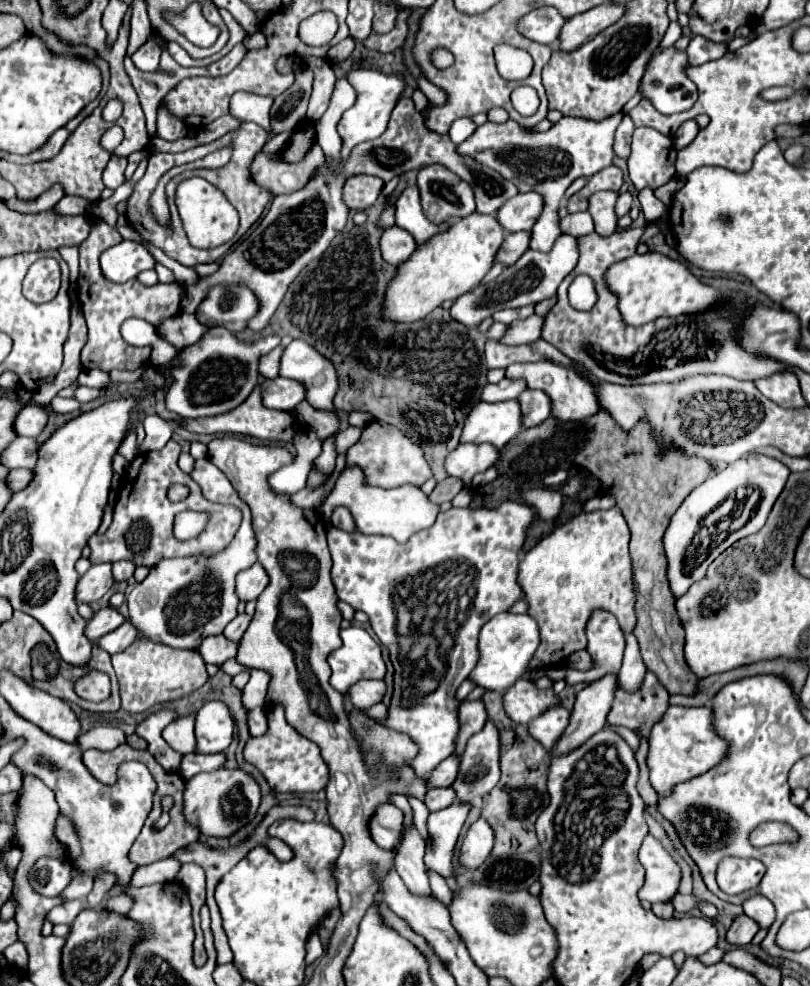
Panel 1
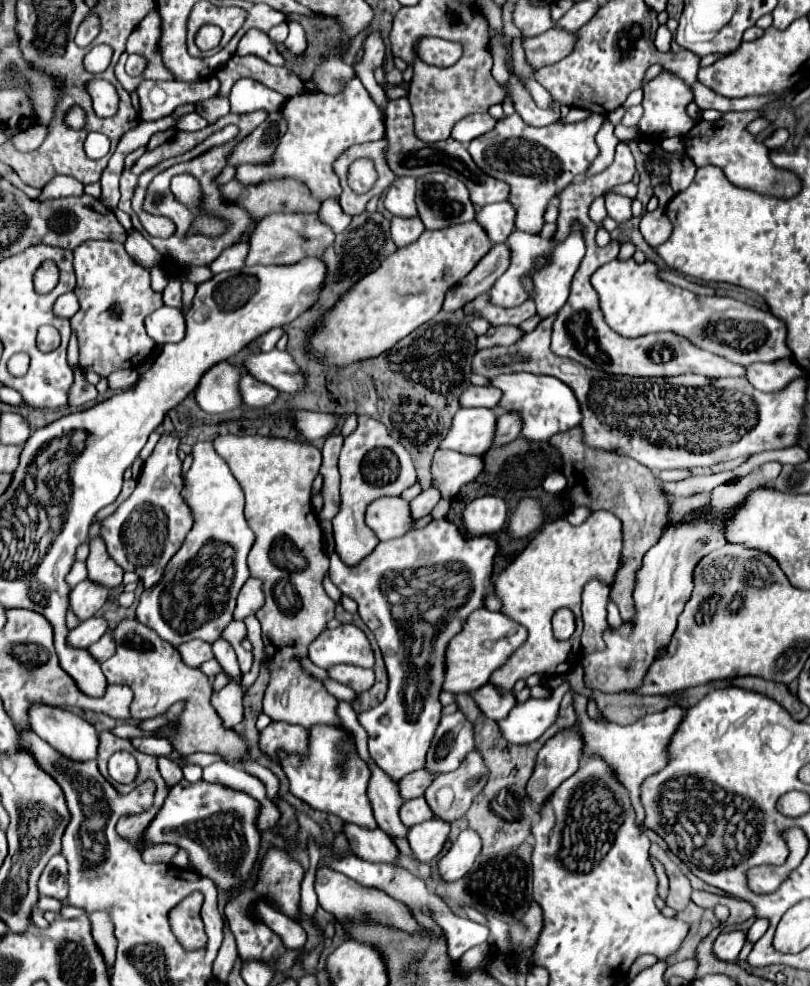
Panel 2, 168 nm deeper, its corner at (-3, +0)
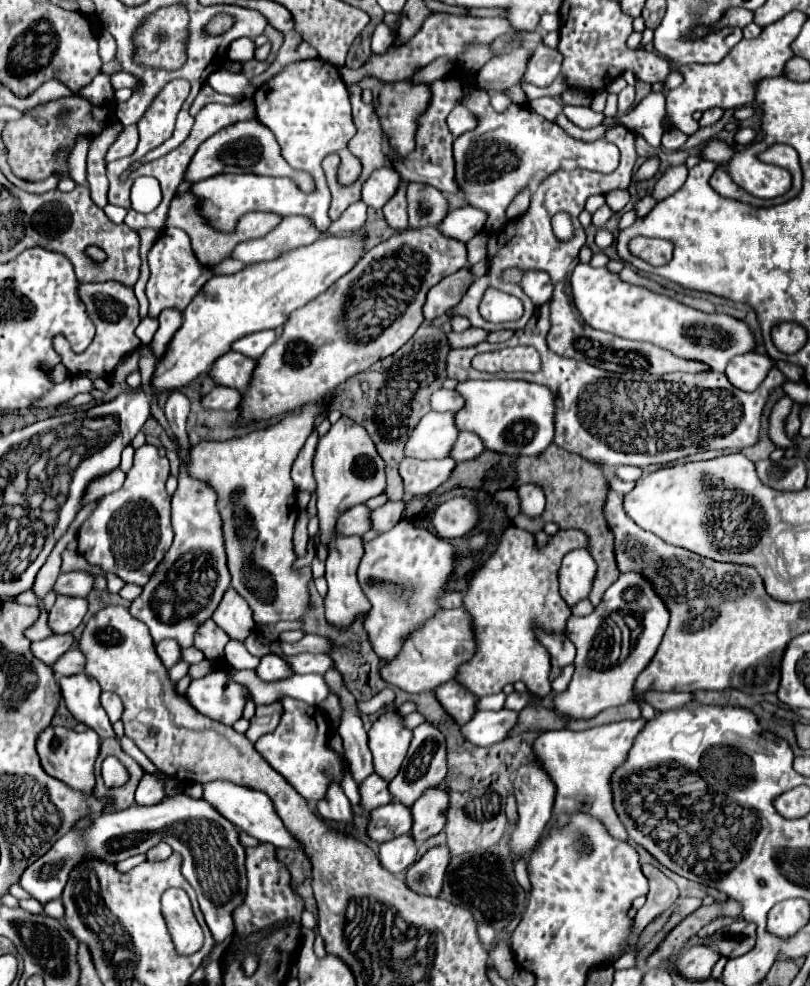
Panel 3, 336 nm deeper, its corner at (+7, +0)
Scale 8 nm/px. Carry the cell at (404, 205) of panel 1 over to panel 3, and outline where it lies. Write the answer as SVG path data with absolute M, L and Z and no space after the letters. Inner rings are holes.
M383 166L381 170L373 172L365 182L361 200L371 208L383 208L393 198L399 184L401 184L401 176L391 166Z

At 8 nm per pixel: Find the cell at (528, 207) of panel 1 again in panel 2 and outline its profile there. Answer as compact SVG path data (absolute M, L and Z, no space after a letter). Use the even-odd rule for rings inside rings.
M497 202L497 204L487 204L487 208L479 208L475 214L475 220L483 226L487 232L489 240L495 244L503 244L513 226L515 220L515 208L509 202Z

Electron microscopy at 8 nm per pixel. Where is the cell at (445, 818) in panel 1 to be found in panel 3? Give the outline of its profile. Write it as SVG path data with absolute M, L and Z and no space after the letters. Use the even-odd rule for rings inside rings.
M403 834L389 842L383 842L379 848L381 866L393 874L407 870L415 862L415 858L417 858L417 844L411 834Z

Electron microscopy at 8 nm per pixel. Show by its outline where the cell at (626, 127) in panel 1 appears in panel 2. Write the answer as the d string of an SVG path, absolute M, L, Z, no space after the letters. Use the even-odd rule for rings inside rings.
M637 104L637 106L631 106L631 108L625 110L625 116L623 116L621 122L623 122L625 126L637 126L639 120L641 120L641 116L643 116L643 108Z

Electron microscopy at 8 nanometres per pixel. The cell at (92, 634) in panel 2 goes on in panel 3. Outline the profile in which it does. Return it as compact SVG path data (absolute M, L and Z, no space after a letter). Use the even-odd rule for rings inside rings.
M53 634L45 640L39 640L39 642L33 642L31 648L33 648L33 654L43 660L45 664L53 666L75 642L75 636L73 634Z

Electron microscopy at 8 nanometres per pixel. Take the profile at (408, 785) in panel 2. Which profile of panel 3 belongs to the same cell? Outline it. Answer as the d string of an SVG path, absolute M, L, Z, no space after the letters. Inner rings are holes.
M377 774L369 776L369 780L365 780L365 784L361 784L359 794L361 794L361 806L365 810L373 810L373 808L389 804L393 800L393 796L389 792L389 782Z

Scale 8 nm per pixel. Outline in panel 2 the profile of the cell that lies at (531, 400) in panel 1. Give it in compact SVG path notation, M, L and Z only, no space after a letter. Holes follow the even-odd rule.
M505 412L497 418L497 426L495 426L495 446L503 446L509 444L511 440L515 440L519 436L521 430L521 420L519 414L515 412Z

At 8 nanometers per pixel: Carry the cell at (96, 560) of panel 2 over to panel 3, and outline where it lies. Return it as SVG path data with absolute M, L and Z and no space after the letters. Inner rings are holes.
M75 570L75 572L65 572L59 574L53 590L57 594L65 594L65 596L81 596L85 598L91 590L93 590L93 582L95 576L85 572L85 570Z

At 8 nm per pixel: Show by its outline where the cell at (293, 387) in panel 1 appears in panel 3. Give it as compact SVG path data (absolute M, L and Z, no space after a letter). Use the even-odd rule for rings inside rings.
M215 386L203 396L203 406L211 410L235 410L243 402L243 392L227 386Z

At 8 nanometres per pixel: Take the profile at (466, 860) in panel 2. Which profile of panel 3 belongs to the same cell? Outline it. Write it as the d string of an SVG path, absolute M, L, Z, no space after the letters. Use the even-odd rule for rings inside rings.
M447 844L431 848L421 860L417 860L409 870L405 882L415 892L425 896L437 896L441 892L443 876L451 862L451 850Z

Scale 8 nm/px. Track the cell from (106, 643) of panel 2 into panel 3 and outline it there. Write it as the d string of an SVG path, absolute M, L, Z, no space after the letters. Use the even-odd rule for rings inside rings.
M71 648L69 652L65 652L65 656L61 656L61 660L57 660L57 664L53 666L53 672L63 674L63 676L71 676L71 674L79 674L85 670L85 654L79 648Z

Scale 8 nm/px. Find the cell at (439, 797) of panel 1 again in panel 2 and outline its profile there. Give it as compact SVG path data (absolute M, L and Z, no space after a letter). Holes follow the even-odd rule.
M415 798L415 800L407 800L403 804L403 808L399 808L399 816L403 820L403 824L407 824L407 828L427 822L433 818L433 812L429 810L427 802L423 798Z

